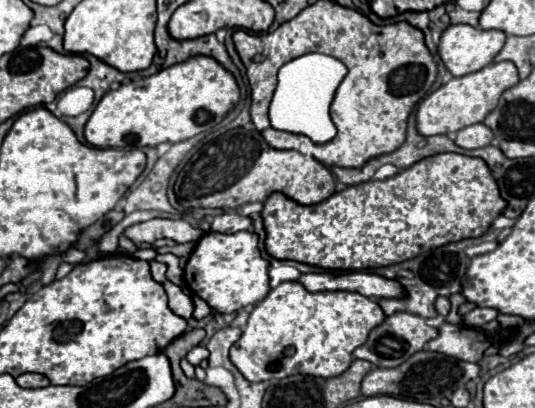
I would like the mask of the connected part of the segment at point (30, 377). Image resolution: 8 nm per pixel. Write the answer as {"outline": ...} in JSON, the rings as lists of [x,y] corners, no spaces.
{"outline":[[[20,374],[20,376],[16,378],[16,382],[18,382],[18,386],[22,386],[22,388],[44,388],[44,386],[50,384],[48,378],[42,376],[42,374]]]}

